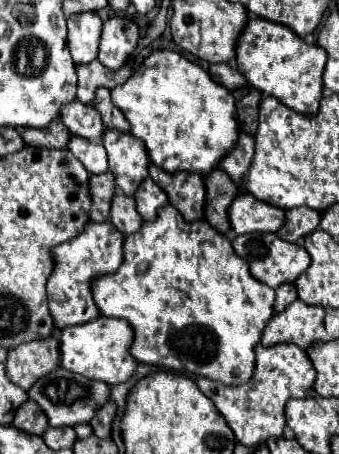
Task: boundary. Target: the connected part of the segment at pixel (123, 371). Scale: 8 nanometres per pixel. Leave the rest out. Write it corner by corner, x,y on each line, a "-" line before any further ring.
99,315
95,321
65,327
59,335
59,365
67,371
79,373
103,381
107,385
123,383
131,377
137,367
137,361
129,353
131,347
131,329
127,321

